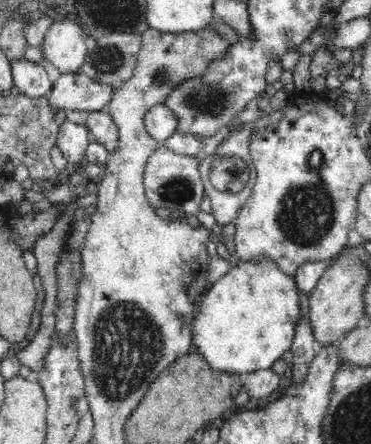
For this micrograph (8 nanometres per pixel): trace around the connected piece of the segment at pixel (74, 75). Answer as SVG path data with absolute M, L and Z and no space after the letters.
M81 71L61 73L47 95L54 112L72 110L97 112L112 102L115 87L103 85Z

